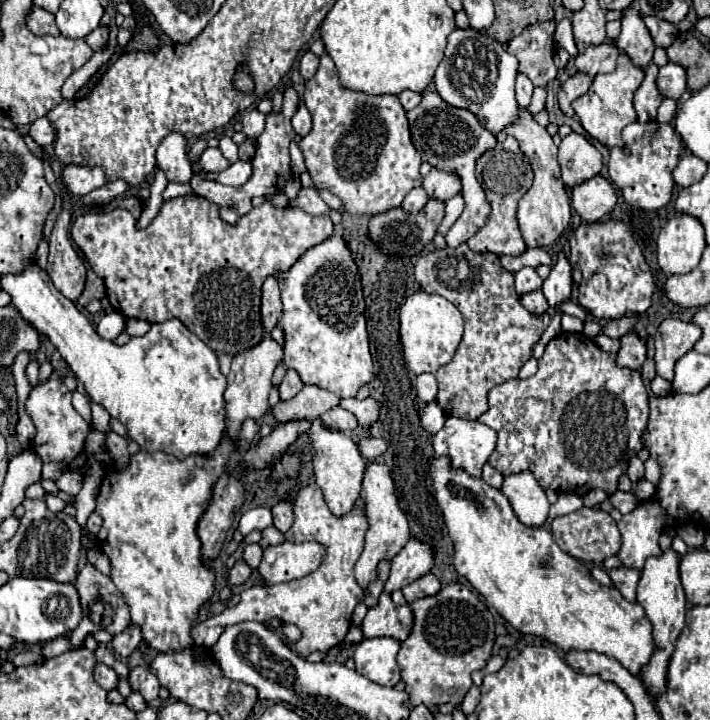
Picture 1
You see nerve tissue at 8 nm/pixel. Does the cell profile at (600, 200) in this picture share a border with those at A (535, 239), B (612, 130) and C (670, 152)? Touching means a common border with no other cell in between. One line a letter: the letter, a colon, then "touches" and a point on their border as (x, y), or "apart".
A: touches (570, 202)
B: apart
C: touches (613, 186)

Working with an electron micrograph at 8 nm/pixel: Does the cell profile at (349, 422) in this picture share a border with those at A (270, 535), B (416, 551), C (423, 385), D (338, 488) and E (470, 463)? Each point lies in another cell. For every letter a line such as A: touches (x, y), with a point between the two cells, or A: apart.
A: apart
B: apart
C: apart
D: touches (331, 428)
E: apart

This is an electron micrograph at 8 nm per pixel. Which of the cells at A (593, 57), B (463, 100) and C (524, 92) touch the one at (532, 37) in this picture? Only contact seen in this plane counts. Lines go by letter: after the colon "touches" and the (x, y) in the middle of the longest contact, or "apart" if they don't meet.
A: apart
B: touches (514, 56)
C: touches (527, 77)

